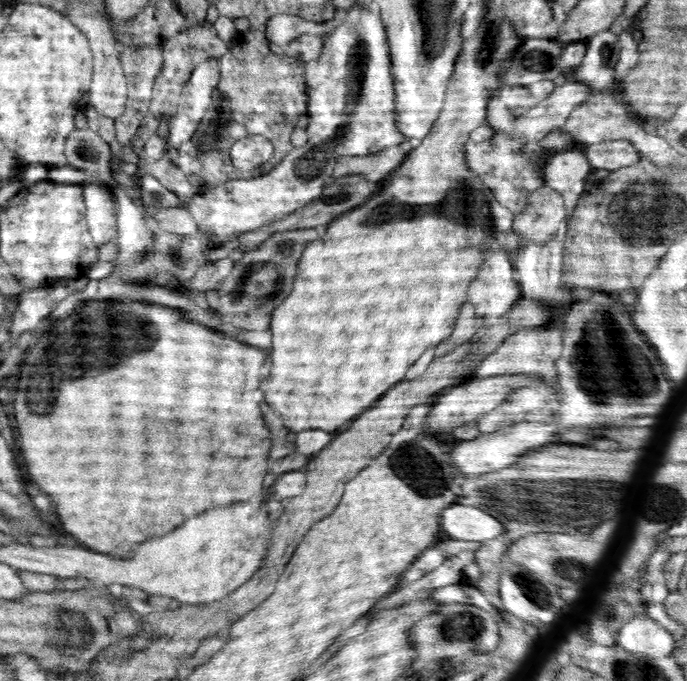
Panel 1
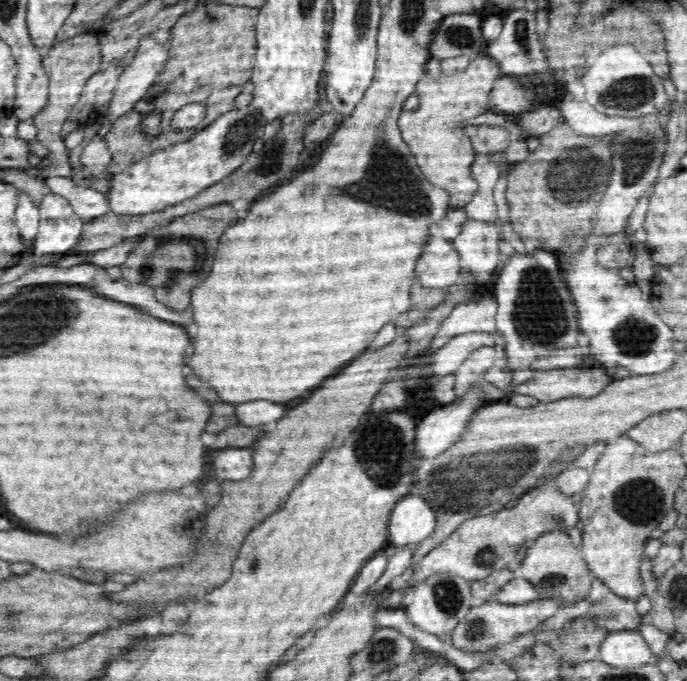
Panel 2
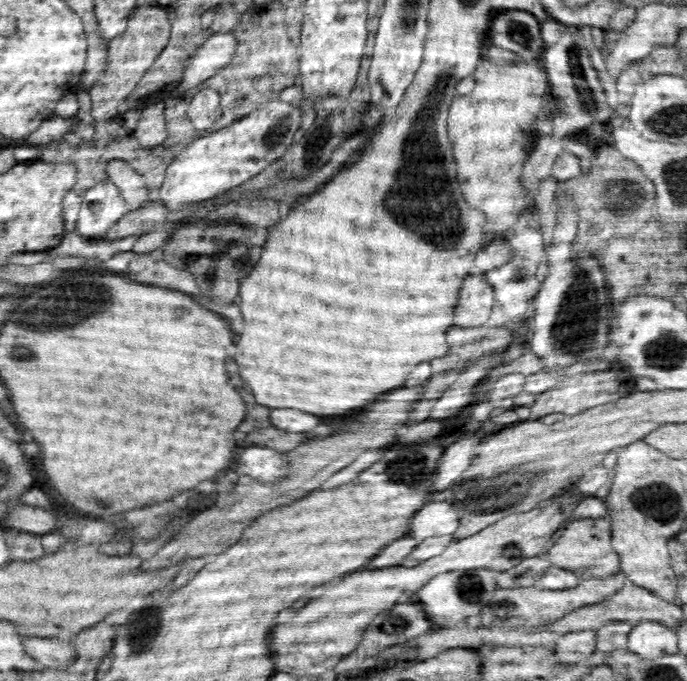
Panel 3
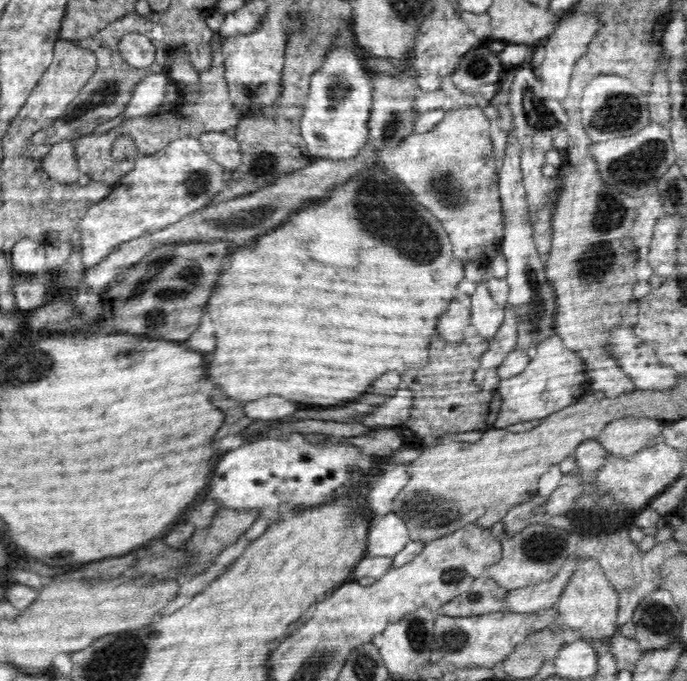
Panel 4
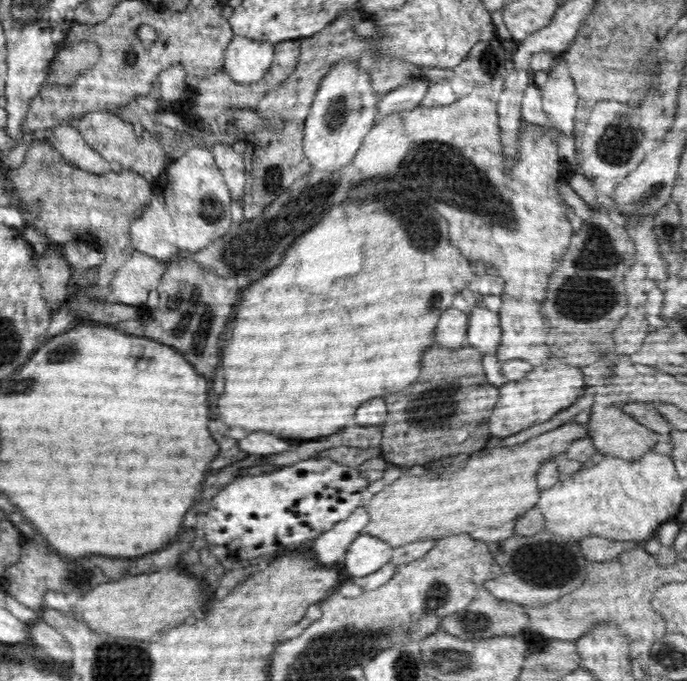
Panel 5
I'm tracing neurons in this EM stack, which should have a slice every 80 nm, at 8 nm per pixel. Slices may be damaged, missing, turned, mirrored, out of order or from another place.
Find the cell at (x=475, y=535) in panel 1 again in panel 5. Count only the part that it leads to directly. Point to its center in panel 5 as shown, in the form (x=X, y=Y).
(x=366, y=554)

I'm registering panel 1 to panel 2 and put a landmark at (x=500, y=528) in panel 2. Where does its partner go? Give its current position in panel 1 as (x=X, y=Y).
(x=581, y=548)

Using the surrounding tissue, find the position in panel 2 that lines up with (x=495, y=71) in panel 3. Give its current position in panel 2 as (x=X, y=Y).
(x=443, y=80)

